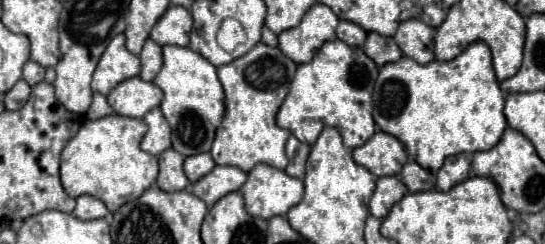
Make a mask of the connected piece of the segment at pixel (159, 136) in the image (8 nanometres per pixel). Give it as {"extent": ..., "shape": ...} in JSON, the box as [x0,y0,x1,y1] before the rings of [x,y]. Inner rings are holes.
{"extent":[141,108,171,156],"shape":[[[153,108],[143,120],[149,126],[149,130],[141,140],[141,148],[155,156],[161,154],[163,150],[171,148],[171,128],[169,128],[169,122],[165,120],[163,112],[159,108]]]}

